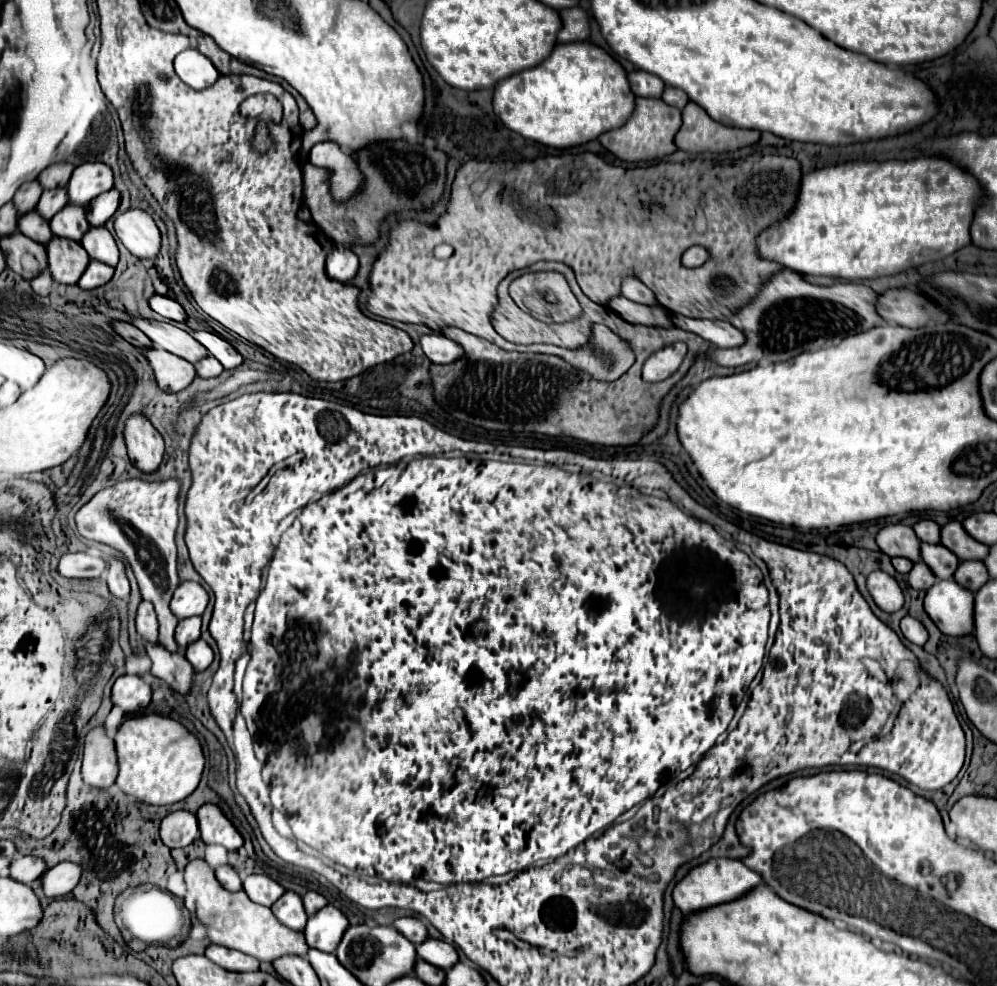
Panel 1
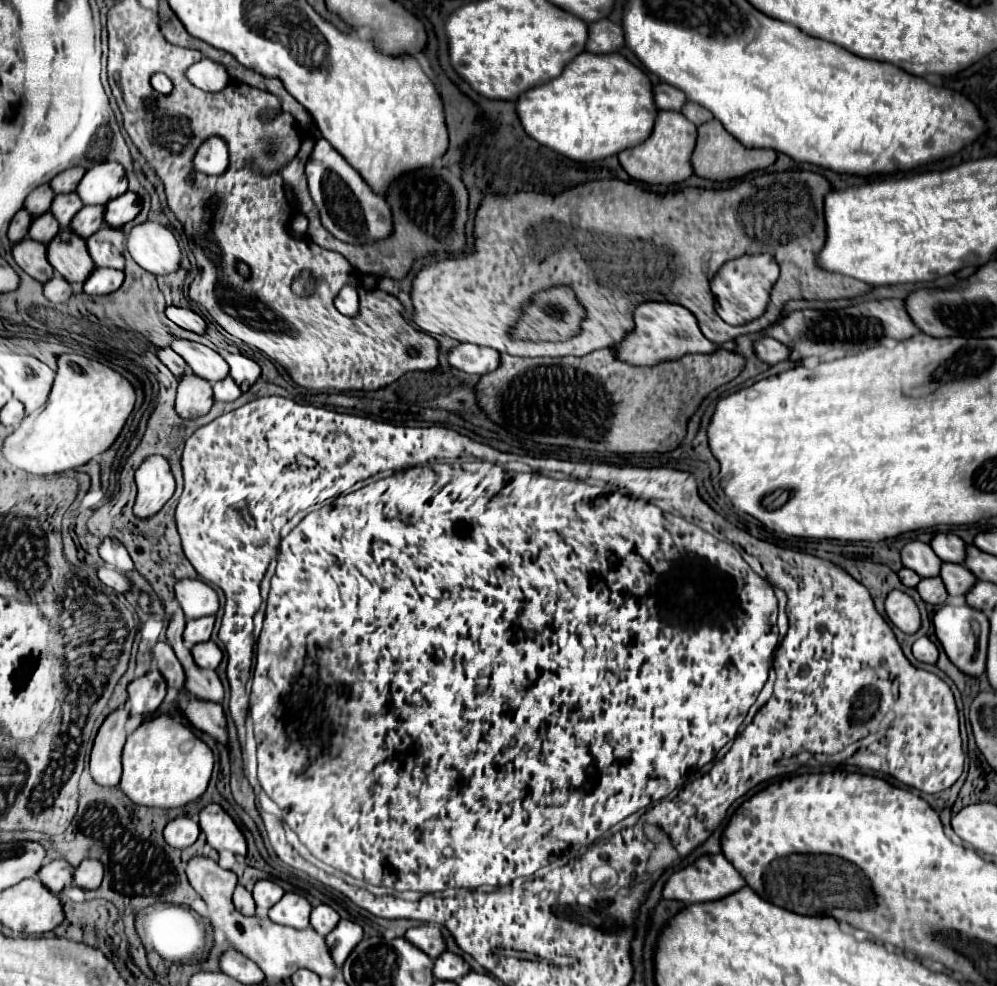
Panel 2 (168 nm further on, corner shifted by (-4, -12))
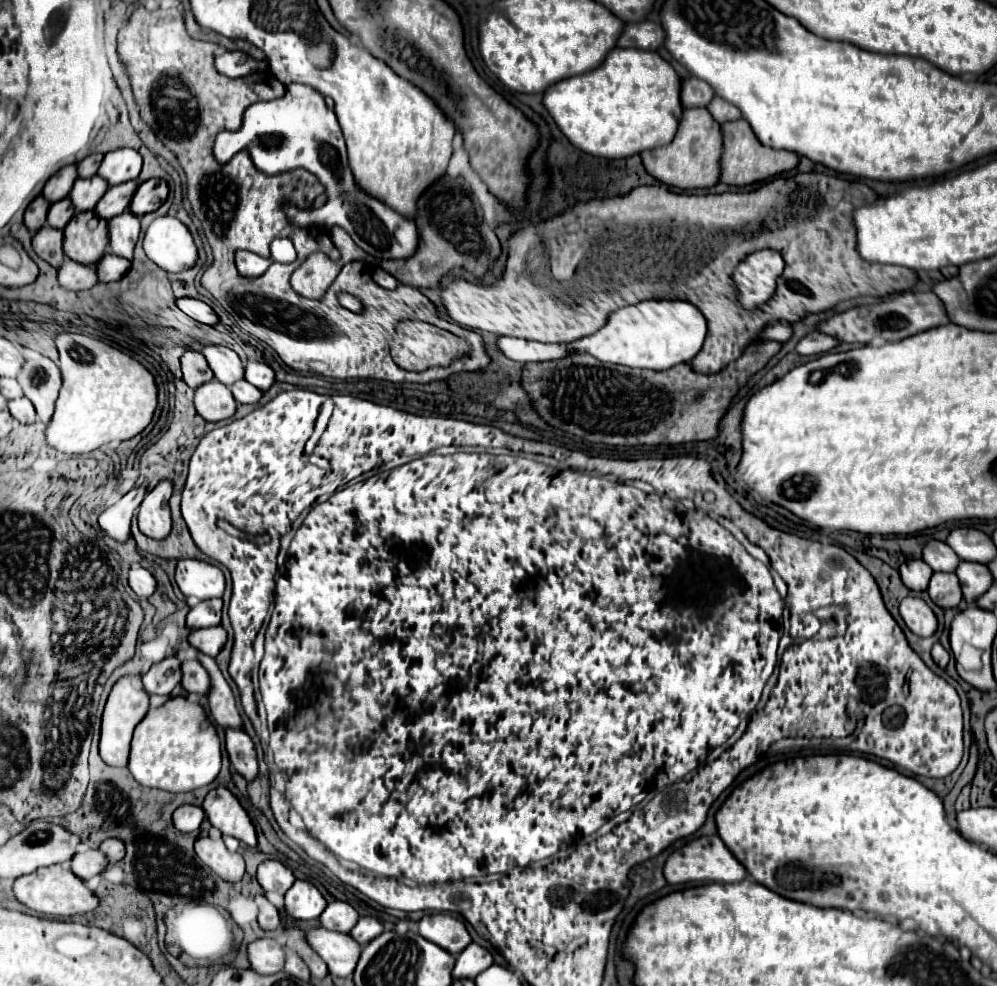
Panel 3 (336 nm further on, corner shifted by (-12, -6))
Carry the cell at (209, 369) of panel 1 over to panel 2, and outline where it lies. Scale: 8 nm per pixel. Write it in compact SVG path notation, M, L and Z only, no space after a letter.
M226 377L226 381L218 381L212 387L214 387L216 401L236 401L242 395L240 387L234 383L232 377Z

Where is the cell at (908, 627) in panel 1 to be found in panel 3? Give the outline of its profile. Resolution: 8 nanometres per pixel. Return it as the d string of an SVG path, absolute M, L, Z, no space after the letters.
M934 643L934 647L932 647L932 659L934 659L934 663L940 665L940 667L946 667L946 665L948 665L950 655L948 655L948 651L942 647L942 643Z

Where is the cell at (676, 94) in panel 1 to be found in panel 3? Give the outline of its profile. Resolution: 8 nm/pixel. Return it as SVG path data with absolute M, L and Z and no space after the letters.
M714 97L714 99L708 103L708 107L706 107L706 109L710 111L710 115L714 115L714 119L716 119L718 123L736 121L736 119L740 119L740 117L742 117L742 115L740 115L740 111L738 111L734 105L730 105L728 101L718 99L718 97Z

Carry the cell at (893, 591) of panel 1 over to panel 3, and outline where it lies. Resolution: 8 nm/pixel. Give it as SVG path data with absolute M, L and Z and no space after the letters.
M904 597L900 601L900 615L908 629L920 637L930 637L938 627L932 609L920 597Z

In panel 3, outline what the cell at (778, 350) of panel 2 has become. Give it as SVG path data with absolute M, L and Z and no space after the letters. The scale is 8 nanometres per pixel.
M812 331L812 333L808 333L806 337L800 339L800 343L796 345L796 353L800 353L800 355L818 355L818 353L830 351L836 345L838 343L832 337L820 335L818 331Z

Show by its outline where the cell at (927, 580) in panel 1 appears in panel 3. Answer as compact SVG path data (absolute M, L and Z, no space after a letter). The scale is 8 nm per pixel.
M934 573L928 585L928 595L940 607L956 607L962 599L956 573Z

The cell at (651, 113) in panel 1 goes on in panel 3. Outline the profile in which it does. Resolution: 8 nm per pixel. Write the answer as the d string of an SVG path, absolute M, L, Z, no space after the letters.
M684 109L672 143L640 153L644 169L658 181L678 189L704 189L718 183L718 161L722 151L720 123L706 109Z

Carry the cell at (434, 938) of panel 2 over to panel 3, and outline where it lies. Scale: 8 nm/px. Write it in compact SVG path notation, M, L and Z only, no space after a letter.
M434 913L424 915L420 919L420 935L424 939L430 939L438 947L446 949L452 955L458 955L472 939L460 919L456 919L450 913Z

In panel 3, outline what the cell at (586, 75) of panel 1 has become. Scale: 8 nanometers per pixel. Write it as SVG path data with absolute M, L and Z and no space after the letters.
M614 47L596 69L546 87L542 103L574 147L606 159L670 143L682 117L676 71L658 53L644 49Z

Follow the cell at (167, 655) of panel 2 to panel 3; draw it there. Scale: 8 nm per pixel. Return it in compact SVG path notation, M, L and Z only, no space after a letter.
M196 659L182 663L182 687L188 693L206 693L208 691L210 675Z

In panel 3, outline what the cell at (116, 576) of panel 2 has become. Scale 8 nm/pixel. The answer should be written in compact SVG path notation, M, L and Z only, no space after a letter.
M134 565L128 573L128 583L132 587L132 591L138 595L138 597L144 597L148 599L154 589L156 589L156 579L152 577L152 573L140 565Z

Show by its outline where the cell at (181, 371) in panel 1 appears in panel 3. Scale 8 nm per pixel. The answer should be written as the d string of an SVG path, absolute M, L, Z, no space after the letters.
M212 379L194 389L194 407L206 421L222 421L234 415L236 401L226 385L218 383L218 379Z

